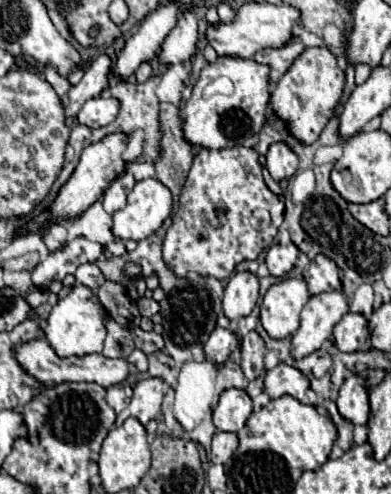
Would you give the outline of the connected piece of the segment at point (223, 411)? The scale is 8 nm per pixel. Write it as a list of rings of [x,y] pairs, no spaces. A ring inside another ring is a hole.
[[[224,390],[218,406],[214,408],[214,426],[220,432],[238,432],[246,418],[252,414],[250,396],[244,390]]]

